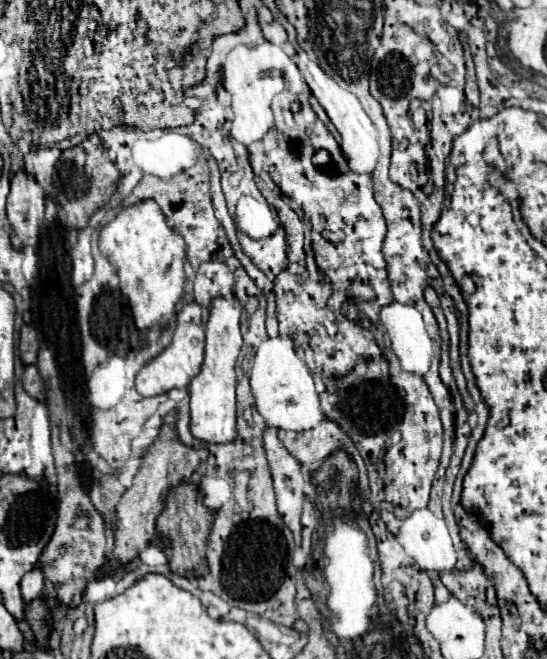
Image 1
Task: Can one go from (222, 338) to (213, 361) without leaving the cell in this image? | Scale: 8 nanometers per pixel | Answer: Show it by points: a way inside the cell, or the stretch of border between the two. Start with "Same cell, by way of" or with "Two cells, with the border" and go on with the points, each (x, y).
Same cell, by way of (226, 351)

